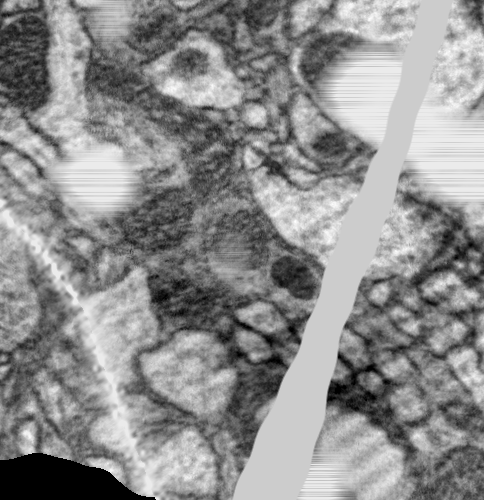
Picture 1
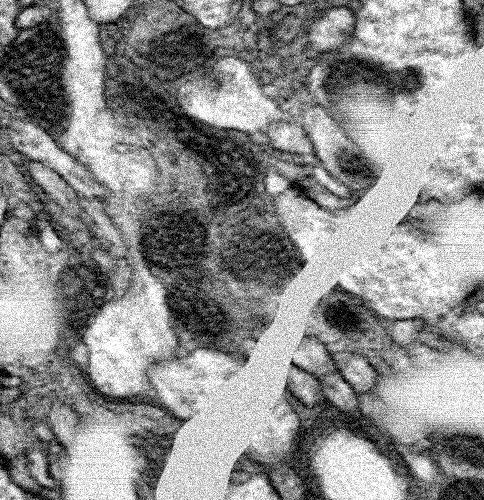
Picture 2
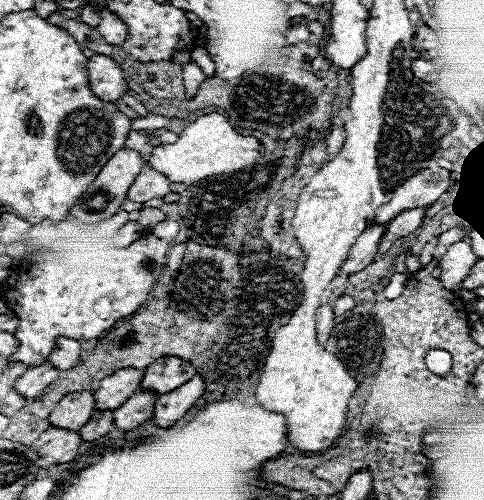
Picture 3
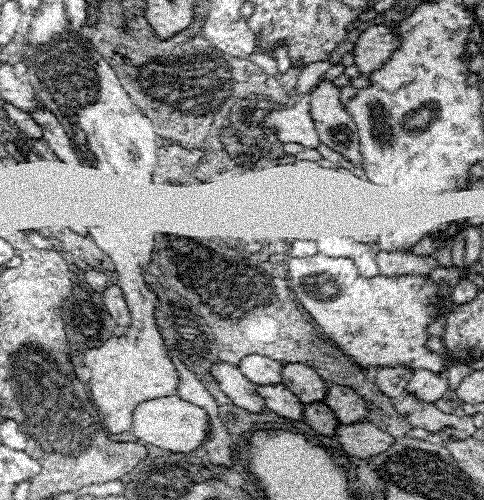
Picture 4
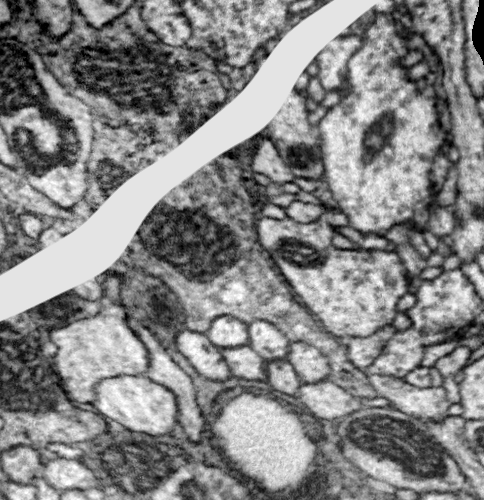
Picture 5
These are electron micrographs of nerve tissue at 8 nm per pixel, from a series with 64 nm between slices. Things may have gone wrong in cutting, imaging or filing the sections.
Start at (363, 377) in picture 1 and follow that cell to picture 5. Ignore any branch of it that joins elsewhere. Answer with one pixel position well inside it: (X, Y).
(280, 374)

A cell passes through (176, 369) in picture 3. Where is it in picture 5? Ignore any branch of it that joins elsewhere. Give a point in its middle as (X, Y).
(225, 332)

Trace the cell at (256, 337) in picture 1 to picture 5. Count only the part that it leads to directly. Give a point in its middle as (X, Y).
(205, 359)

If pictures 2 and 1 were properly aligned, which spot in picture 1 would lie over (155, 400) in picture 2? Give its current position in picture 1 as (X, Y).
(139, 386)

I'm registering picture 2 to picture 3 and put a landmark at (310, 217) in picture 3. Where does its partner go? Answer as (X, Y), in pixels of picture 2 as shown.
(142, 173)

